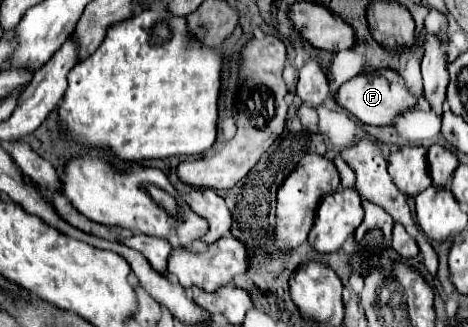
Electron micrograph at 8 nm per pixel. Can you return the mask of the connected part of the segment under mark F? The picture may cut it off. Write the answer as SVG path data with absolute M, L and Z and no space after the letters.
M385 70L385 72L375 72L375 74L359 74L347 80L345 84L339 86L335 94L335 102L347 112L351 112L363 124L387 126L395 118L395 112L401 112L403 108L413 108L417 104L417 98L413 98L407 92L407 86L401 74L393 70Z

